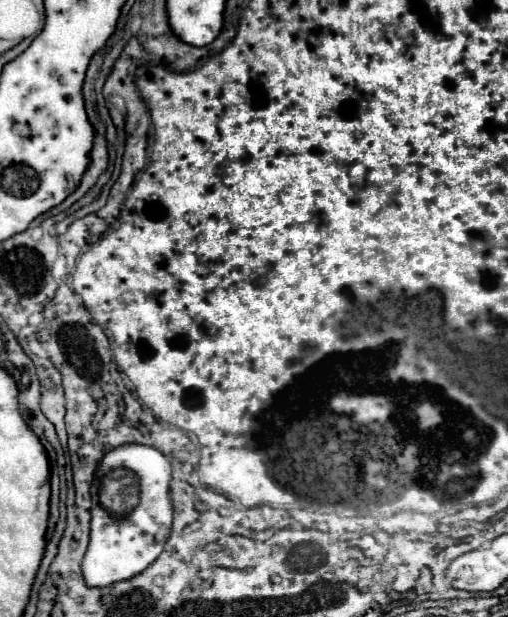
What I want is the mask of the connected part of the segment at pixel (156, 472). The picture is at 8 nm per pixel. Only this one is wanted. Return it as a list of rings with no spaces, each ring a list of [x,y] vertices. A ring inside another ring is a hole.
[[[125,443],[119,447],[113,447],[105,453],[101,463],[97,465],[95,473],[95,485],[91,491],[91,533],[89,533],[89,547],[83,559],[83,577],[89,587],[105,587],[117,581],[125,581],[147,569],[163,551],[165,541],[171,533],[171,521],[173,521],[173,505],[169,497],[169,481],[171,481],[171,465],[167,457],[151,447],[141,443]],[[113,467],[127,467],[135,471],[141,479],[141,501],[139,505],[123,519],[109,517],[97,499],[99,483],[105,473],[109,473]]]

